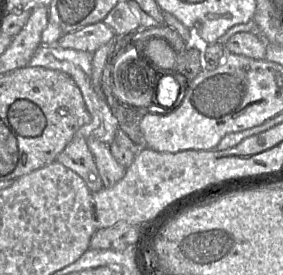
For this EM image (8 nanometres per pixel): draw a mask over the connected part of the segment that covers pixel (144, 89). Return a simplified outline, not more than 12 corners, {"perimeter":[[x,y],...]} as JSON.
{"perimeter":[[134,47],[113,65],[112,92],[148,107],[160,71]]}

